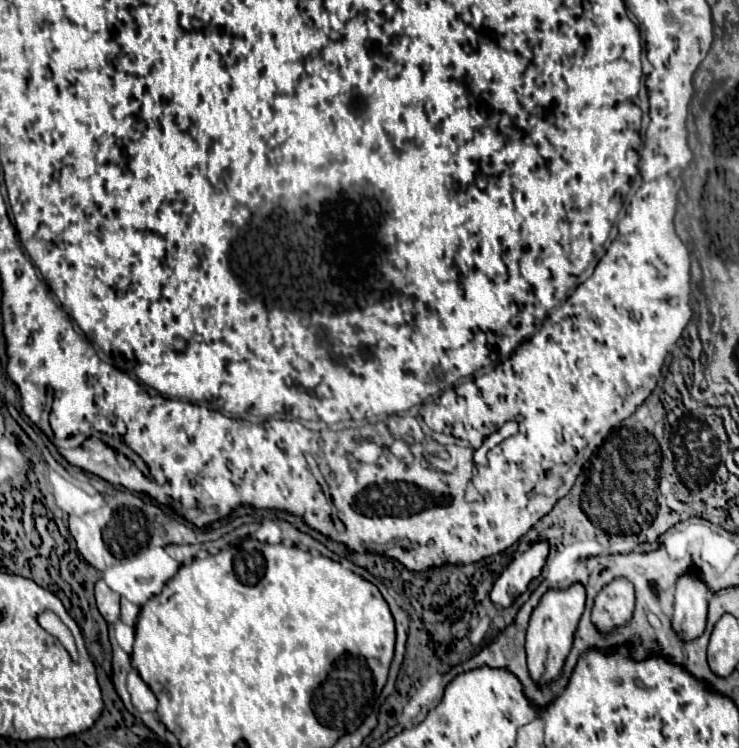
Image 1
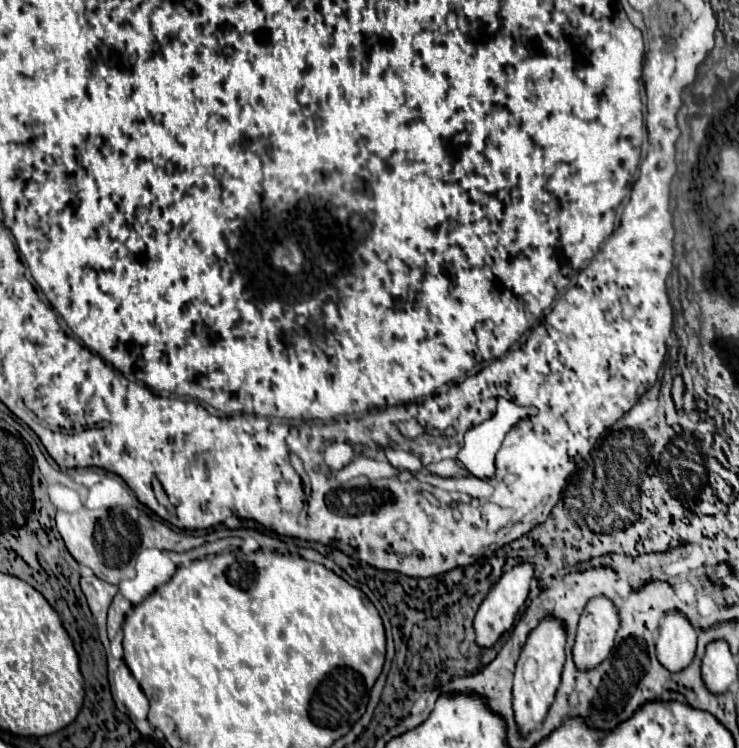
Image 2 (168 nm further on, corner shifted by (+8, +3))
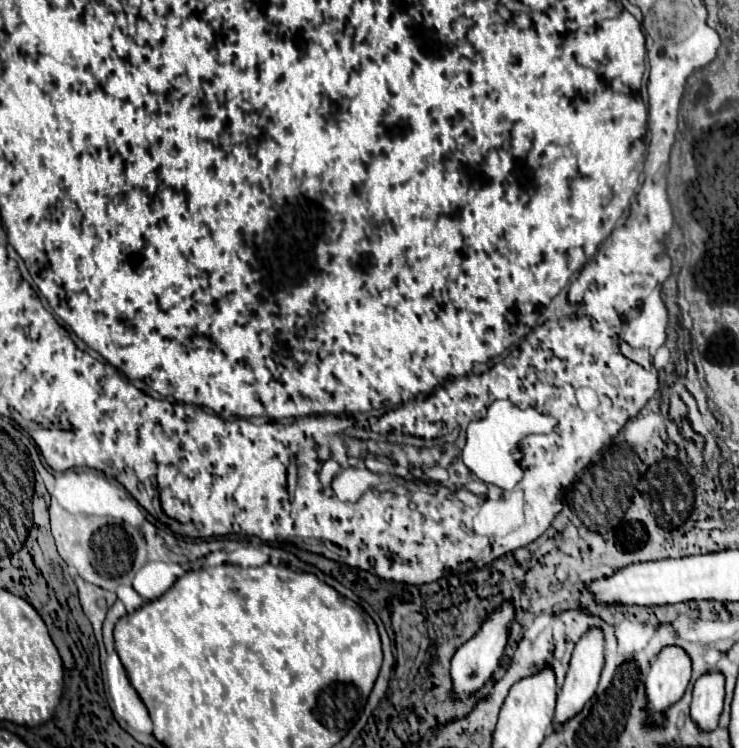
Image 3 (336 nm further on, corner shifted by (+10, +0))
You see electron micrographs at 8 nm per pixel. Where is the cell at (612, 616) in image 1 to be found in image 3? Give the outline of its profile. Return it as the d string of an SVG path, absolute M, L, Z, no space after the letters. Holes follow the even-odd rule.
M594 626L594 628L588 628L588 632L578 640L578 644L576 644L576 648L572 652L572 660L570 660L570 668L568 668L568 674L566 674L566 682L564 682L562 690L558 692L554 726L560 726L566 720L570 720L572 716L576 716L582 710L582 706L594 696L602 666L604 666L604 632L602 632L602 628Z

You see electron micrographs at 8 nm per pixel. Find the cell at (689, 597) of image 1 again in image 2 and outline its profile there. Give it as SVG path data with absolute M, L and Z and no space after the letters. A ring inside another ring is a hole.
M668 613L660 627L656 657L670 673L684 671L696 655L696 631L682 613Z

